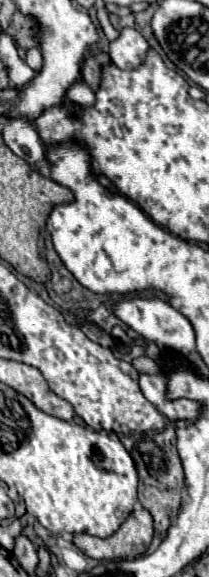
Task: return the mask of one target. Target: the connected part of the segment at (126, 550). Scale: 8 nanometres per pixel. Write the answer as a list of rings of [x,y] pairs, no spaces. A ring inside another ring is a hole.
[[[135,508],[121,528],[109,538],[75,534],[75,546],[95,560],[137,558],[147,552],[153,538],[153,518],[145,508]]]

